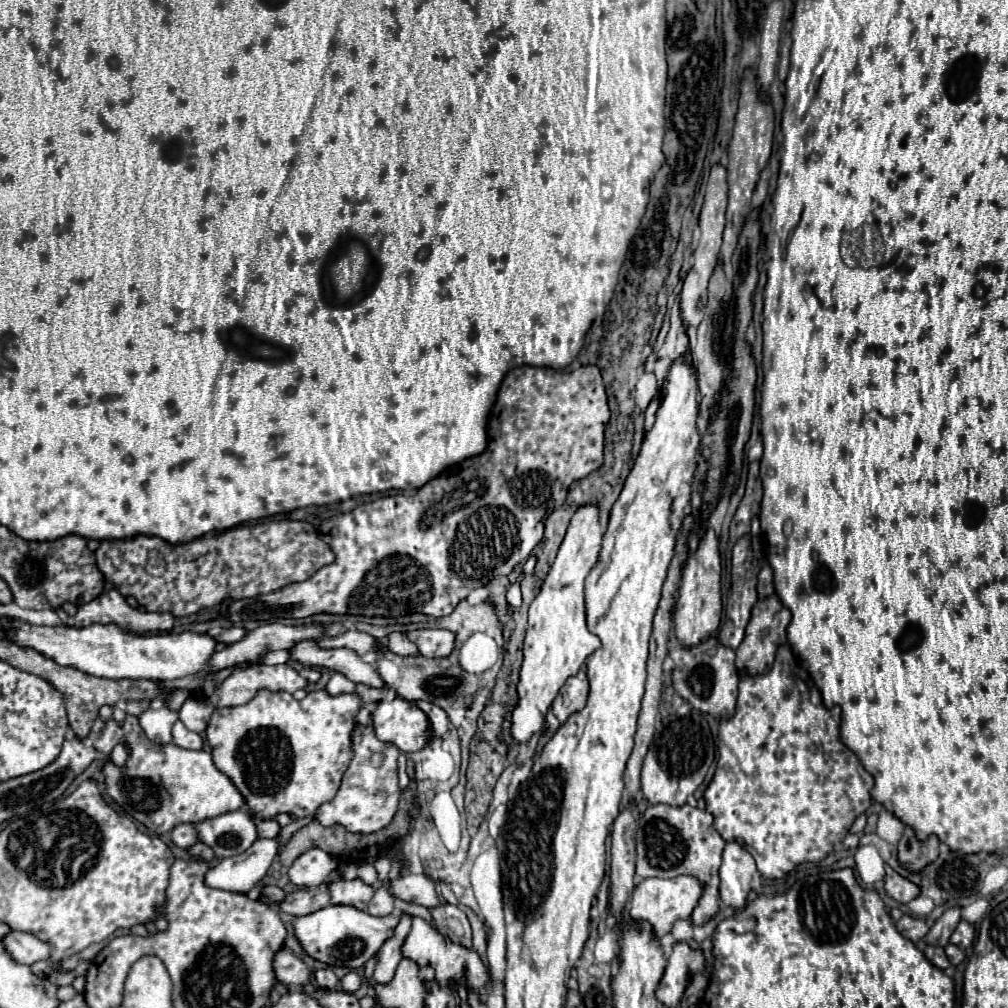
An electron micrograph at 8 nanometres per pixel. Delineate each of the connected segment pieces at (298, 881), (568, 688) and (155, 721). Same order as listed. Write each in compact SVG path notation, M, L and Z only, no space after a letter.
M313 847L299 855L295 863L289 867L289 879L299 887L313 887L321 885L325 877L337 867L337 859L329 853Z
M569 677L565 681L565 685L561 687L561 691L559 691L559 695L557 695L557 699L553 701L553 707L551 707L551 711L559 719L559 723L565 723L573 713L577 713L585 707L587 693L589 693L587 679Z
M167 705L161 709L145 709L139 715L141 729L155 743L171 743L171 727L177 721L177 711L171 711Z

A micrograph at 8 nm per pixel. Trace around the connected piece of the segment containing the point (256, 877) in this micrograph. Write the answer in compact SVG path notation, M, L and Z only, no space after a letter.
M257 839L249 851L221 859L217 867L211 867L205 875L205 883L215 889L247 893L255 887L271 867L277 855L275 839Z

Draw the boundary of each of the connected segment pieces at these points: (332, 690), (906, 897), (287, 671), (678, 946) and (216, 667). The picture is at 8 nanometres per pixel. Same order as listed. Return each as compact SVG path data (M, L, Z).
M335 673L331 677L331 681L327 683L327 689L325 689L329 695L345 695L345 693L353 693L355 691L355 683L345 679L341 673Z
M889 865L885 867L885 871L887 871L887 877L885 877L885 889L887 889L887 893L895 899L895 901L899 901L899 903L909 903L911 899L915 899L917 895L919 895L919 887L915 885L915 883L911 883L909 879L905 879L905 877L901 877L897 871L893 871Z
M253 663L249 667L233 669L233 673L215 687L215 693L209 699L213 707L233 707L251 701L259 689L295 693L305 687L307 681L289 665L271 667Z
M675 943L663 979L655 991L657 1001L661 1001L667 1007L677 1005L687 987L687 973L701 971L703 967L705 967L705 957L701 951L693 951L687 943Z
M281 623L259 625L247 631L247 635L241 641L227 645L223 651L213 653L205 673L217 673L235 665L253 663L263 659L263 655L269 651L289 649L301 639L317 639L319 635L321 635L321 629L317 625L311 625L311 627L287 627Z

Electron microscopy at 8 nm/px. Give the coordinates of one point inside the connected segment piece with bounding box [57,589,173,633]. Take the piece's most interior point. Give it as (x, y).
(111, 607)

